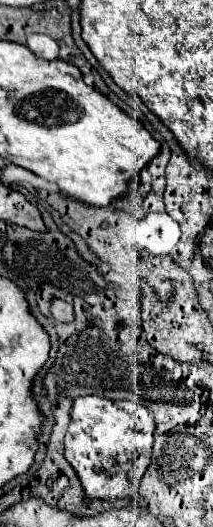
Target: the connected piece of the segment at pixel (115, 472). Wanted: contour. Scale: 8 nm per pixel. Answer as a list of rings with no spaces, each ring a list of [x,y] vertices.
[[[77,397],[65,437],[67,461],[75,469],[91,499],[119,499],[137,495],[141,477],[151,459],[153,413],[135,401],[109,401],[105,397]]]

